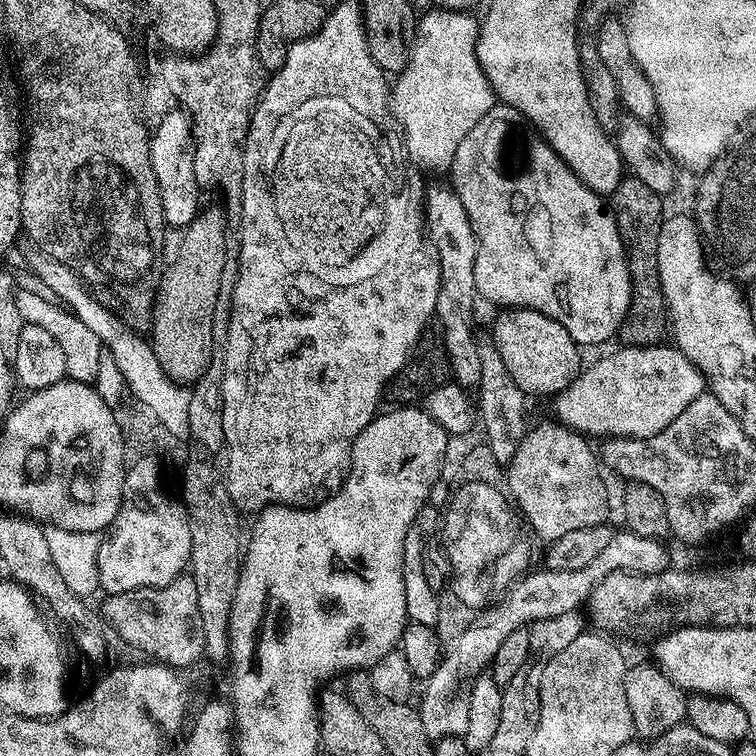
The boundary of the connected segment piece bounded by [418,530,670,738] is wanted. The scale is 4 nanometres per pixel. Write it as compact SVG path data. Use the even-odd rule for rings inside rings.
M621 530L612 535L606 550L602 550L602 554L598 554L590 566L582 566L582 570L532 570L521 576L499 604L477 615L476 621L443 649L440 665L432 676L427 677L424 697L418 703L422 726L428 735L433 738L464 735L466 722L470 722L470 694L474 682L479 676L485 675L494 654L498 654L498 646L502 646L509 634L514 634L514 630L519 628L528 628L539 620L558 618L558 614L577 611L587 601L594 586L615 572L637 572L649 576L669 571L668 552L662 545L660 540L642 538L633 532Z

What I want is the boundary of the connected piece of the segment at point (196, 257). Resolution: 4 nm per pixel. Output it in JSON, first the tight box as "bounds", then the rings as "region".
{"bounds":[150,207,230,386],"region":[[[205,207],[183,229],[184,238],[180,242],[180,253],[177,254],[176,261],[168,269],[163,269],[160,285],[156,288],[156,305],[152,307],[150,343],[154,350],[154,358],[158,358],[158,366],[164,371],[164,375],[177,386],[195,384],[198,378],[202,378],[212,357],[214,306],[222,282],[224,251],[230,243],[230,236],[224,233],[225,213],[219,207],[217,208],[206,209]]]}

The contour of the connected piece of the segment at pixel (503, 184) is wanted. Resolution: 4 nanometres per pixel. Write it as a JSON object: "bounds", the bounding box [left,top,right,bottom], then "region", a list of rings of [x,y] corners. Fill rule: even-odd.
{"bounds":[450,106,632,346],"region":[[[507,106],[493,107],[489,115],[483,116],[462,138],[462,146],[458,154],[454,154],[454,162],[450,169],[452,176],[451,191],[460,199],[462,206],[467,210],[468,217],[472,223],[472,229],[476,235],[476,257],[474,258],[474,282],[477,293],[484,296],[492,304],[501,304],[501,309],[509,308],[529,308],[535,312],[546,314],[546,318],[554,318],[570,338],[574,338],[577,344],[587,346],[587,344],[604,344],[611,336],[615,337],[620,330],[620,324],[624,316],[628,313],[630,298],[632,297],[632,279],[628,273],[628,260],[624,256],[624,245],[620,243],[620,231],[614,226],[614,216],[611,211],[606,210],[597,200],[595,195],[589,193],[579,180],[575,179],[571,172],[567,171],[562,162],[562,158],[556,156],[556,151],[550,148],[542,138],[528,140],[524,144],[523,123],[518,122],[516,111]]]}

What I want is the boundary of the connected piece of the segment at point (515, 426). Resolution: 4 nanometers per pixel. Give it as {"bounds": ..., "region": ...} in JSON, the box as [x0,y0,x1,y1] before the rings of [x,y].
{"bounds":[478,342,530,465],"region":[[[490,342],[480,344],[482,354],[482,378],[478,395],[480,395],[480,406],[478,402],[478,420],[484,423],[483,439],[490,446],[494,458],[498,462],[507,465],[514,458],[518,446],[522,442],[525,432],[530,427],[530,421],[524,417],[524,403],[526,397],[524,391],[510,378],[510,370],[506,370],[506,362],[502,362],[502,354]]]}

